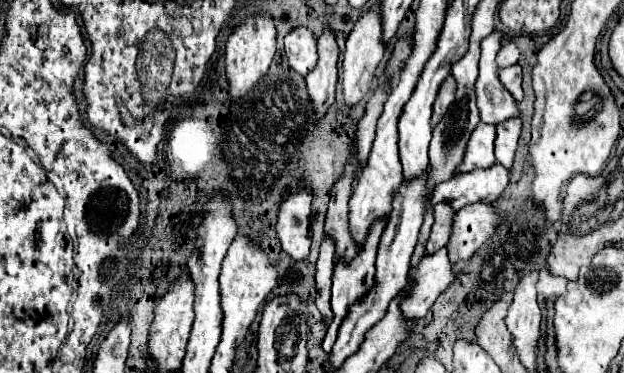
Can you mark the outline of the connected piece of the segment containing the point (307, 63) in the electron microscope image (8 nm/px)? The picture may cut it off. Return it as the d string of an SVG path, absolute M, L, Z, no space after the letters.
M299 25L291 29L285 35L285 53L289 59L289 65L299 73L307 75L317 63L317 45L315 45L315 35L311 29Z

